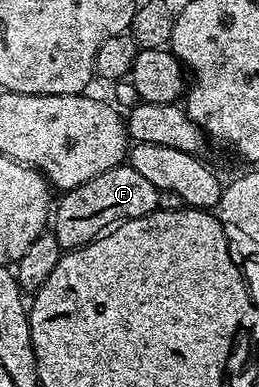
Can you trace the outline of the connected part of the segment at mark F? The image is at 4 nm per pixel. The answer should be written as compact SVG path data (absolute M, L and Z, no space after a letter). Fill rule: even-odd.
M129 165L108 169L108 173L84 181L84 185L65 192L61 198L52 211L52 234L63 249L82 247L117 224L158 210L158 190L152 181L136 173L136 169Z

